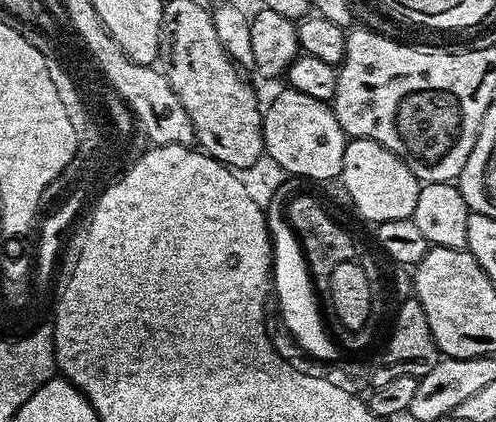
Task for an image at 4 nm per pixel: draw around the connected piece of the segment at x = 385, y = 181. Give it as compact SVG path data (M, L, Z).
M352 139L343 158L341 180L355 211L371 225L398 219L409 219L417 209L417 193L421 186L409 165L389 149L377 145L372 139Z

